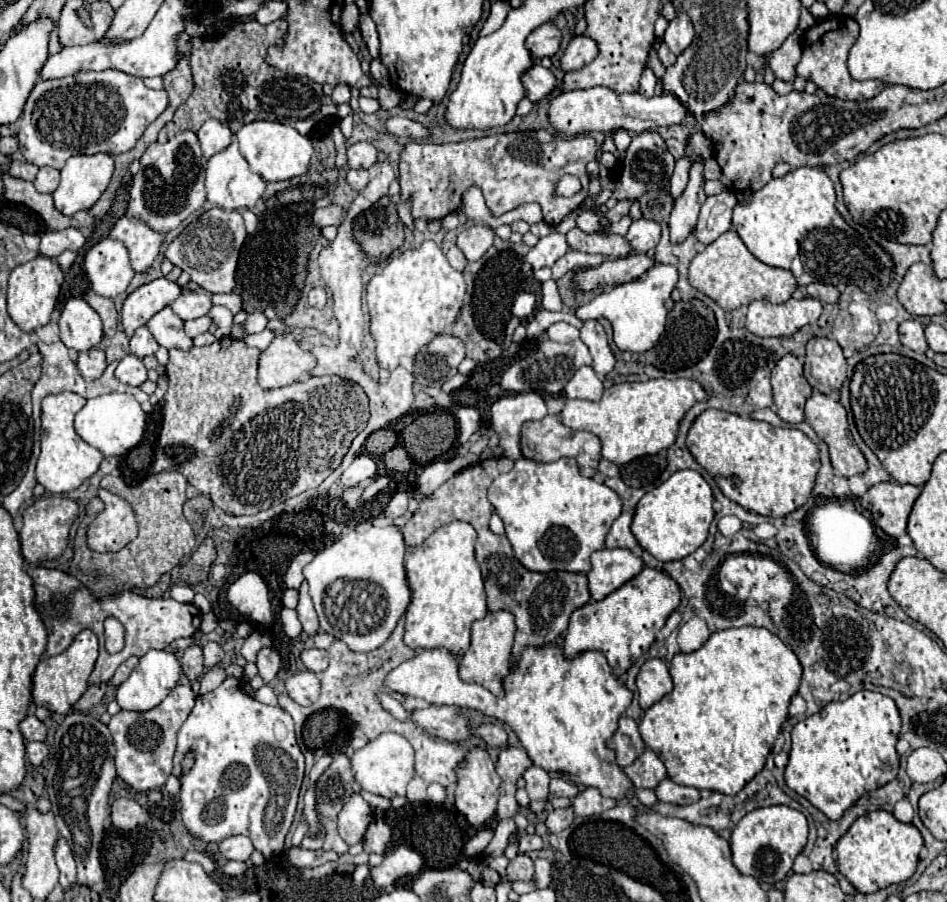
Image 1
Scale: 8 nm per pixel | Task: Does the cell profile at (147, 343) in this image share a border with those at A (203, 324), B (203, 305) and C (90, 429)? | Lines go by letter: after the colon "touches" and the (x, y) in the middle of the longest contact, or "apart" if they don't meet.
A: apart
B: apart
C: apart

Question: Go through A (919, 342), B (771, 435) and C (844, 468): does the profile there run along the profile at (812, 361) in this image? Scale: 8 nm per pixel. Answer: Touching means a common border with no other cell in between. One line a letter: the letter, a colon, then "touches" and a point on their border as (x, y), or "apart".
A: apart
B: apart
C: touches (826, 394)

